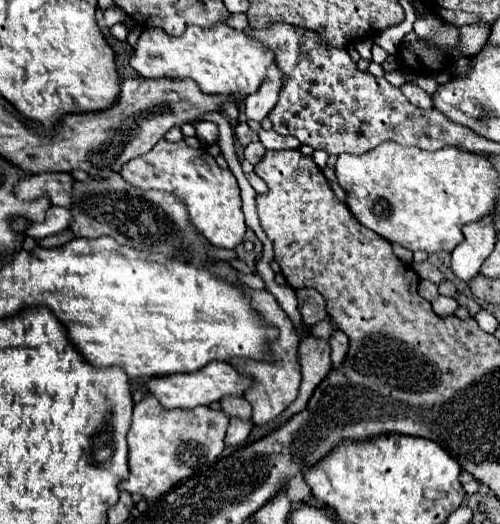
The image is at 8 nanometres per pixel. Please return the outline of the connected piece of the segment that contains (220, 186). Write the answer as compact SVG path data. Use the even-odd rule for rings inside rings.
M161 139L149 153L125 163L121 167L121 177L141 189L163 189L181 197L189 209L193 225L215 247L235 249L243 241L247 225L241 211L237 179L229 169L221 169L203 149L193 149L185 141L167 143Z

